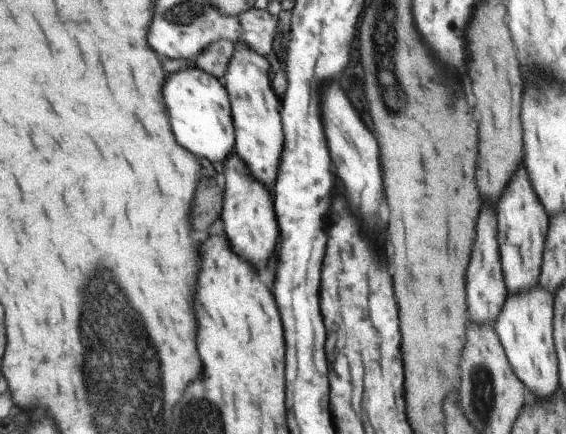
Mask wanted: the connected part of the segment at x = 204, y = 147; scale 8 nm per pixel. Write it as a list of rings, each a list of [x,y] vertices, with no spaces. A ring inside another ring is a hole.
[[[197,65],[172,74],[164,86],[164,100],[174,126],[174,136],[186,150],[210,162],[222,162],[237,148],[232,100],[222,79]]]

